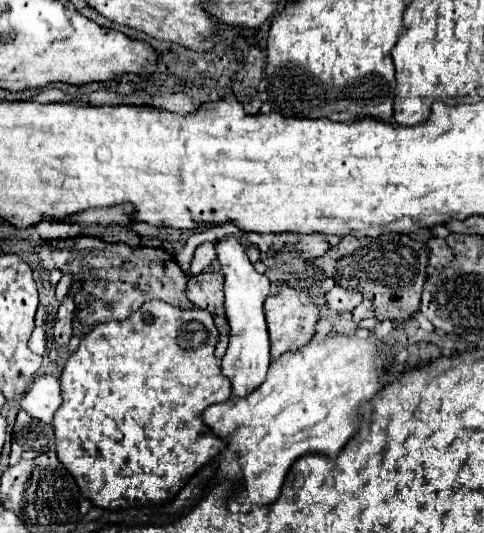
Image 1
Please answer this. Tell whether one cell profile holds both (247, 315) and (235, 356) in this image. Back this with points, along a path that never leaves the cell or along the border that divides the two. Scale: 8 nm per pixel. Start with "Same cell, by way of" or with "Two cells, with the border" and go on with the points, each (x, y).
Same cell, by way of (243, 339), (237, 343)

